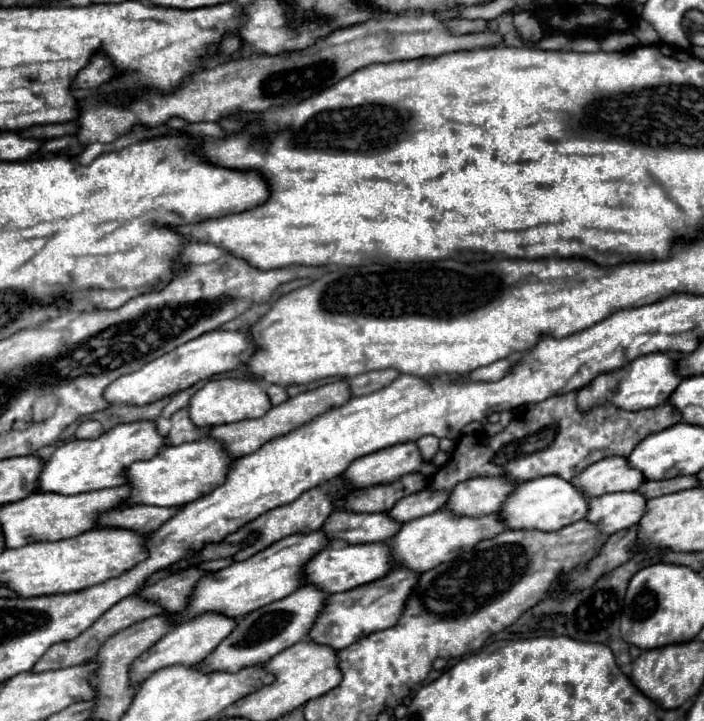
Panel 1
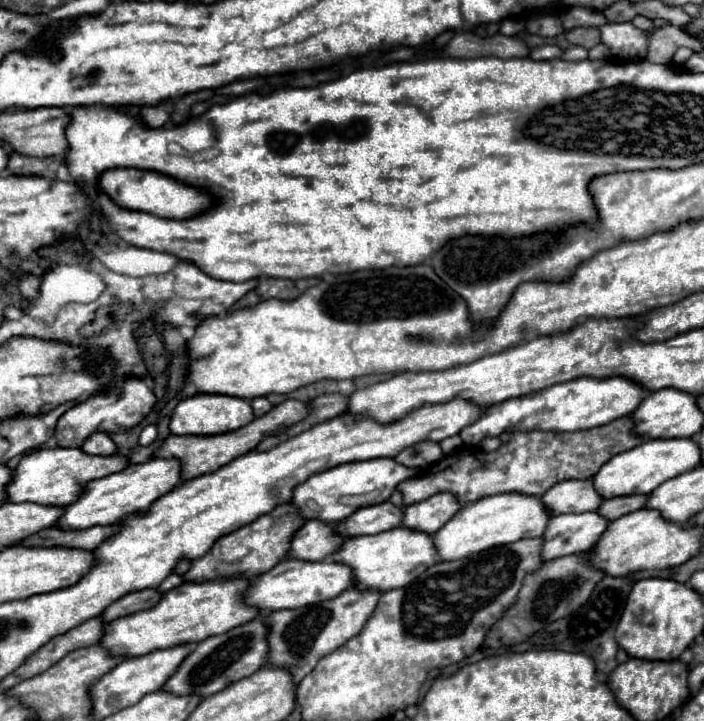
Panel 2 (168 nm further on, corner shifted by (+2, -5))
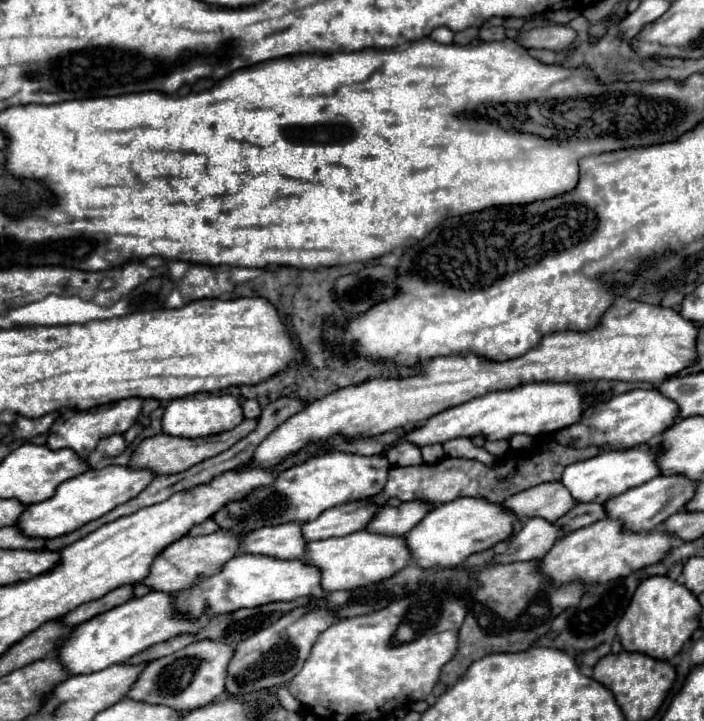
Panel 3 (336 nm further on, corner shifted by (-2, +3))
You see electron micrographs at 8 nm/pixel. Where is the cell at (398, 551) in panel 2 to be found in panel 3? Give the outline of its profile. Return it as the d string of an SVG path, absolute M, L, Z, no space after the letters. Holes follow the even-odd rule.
M360 530L340 538L310 542L304 560L312 562L312 566L318 566L322 570L322 588L334 592L334 590L354 590L374 582L388 580L408 566L412 554L404 536L386 536L386 534Z

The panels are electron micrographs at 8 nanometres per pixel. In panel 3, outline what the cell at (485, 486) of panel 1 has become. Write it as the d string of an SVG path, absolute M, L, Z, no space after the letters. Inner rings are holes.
M410 500L402 502L400 506L382 506L380 512L374 516L374 520L368 524L366 530L376 534L408 534L416 524L422 522L422 518L432 510L432 504L422 500Z

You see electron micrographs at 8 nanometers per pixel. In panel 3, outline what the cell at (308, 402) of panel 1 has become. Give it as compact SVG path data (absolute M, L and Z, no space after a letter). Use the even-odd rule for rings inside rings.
M242 420L236 428L222 432L222 434L214 434L214 436L206 436L206 438L180 438L180 436L168 436L168 434L158 434L152 438L144 438L138 448L132 454L130 466L152 466L152 470L156 470L156 474L178 474L184 472L188 468L192 468L194 464L200 464L206 458L218 456L220 452L232 448L238 440L246 438L250 432L254 432L258 426L258 420Z

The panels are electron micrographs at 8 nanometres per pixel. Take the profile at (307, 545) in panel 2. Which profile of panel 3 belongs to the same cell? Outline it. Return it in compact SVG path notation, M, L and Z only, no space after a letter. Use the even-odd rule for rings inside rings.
M286 522L280 526L266 526L242 538L242 552L264 554L284 560L304 558L306 538L302 536L302 522Z

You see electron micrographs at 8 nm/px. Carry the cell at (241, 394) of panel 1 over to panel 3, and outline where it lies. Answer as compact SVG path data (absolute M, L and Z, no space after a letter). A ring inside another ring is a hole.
M196 394L186 398L176 398L168 404L164 418L162 418L162 430L170 436L182 436L182 438L202 438L220 434L226 430L236 428L244 420L242 412L242 400L232 394Z

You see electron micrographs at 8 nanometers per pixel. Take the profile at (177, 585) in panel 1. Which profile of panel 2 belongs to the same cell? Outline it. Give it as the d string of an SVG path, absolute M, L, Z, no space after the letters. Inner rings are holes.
M152 588L150 590L138 590L138 592L126 594L124 598L118 598L116 602L112 602L112 606L108 606L108 610L104 610L104 614L100 618L102 618L102 622L110 622L110 620L116 620L122 616L130 616L134 612L152 608L160 598L162 598L162 594L152 590Z

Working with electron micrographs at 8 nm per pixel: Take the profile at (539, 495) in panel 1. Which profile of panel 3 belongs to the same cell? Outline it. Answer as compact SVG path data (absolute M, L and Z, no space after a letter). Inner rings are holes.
M458 498L434 506L428 516L406 534L406 544L412 552L412 560L422 568L454 568L470 554L488 550L494 544L510 538L516 522L518 516L504 504L494 504L484 498Z

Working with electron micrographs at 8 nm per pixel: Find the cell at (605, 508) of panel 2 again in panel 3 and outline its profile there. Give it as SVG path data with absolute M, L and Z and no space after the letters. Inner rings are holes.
M582 502L576 504L568 514L564 514L564 518L556 520L560 522L560 526L568 526L568 530L578 530L584 526L590 526L592 522L598 522L602 518L606 518L606 506L604 504L596 504L596 502Z

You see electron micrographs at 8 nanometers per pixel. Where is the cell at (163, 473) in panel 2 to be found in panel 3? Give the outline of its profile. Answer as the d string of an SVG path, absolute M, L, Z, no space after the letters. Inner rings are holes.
M106 466L102 470L88 470L76 478L62 482L50 500L28 506L18 520L18 526L24 530L26 536L58 538L58 536L70 534L72 530L78 530L80 526L108 514L116 506L136 498L144 488L150 486L154 478L156 474L150 468L138 470L130 466Z

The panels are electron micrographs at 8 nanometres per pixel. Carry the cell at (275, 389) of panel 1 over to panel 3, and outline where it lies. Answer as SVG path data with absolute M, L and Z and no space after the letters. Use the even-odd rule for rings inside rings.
M244 400L242 410L244 410L246 418L260 418L260 414L262 414L262 408L260 408L258 400Z

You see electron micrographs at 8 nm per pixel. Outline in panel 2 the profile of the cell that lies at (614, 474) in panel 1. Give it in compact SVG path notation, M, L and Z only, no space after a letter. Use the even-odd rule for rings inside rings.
M564 480L556 486L548 488L540 500L544 502L544 508L548 514L578 514L596 510L602 502L602 498L596 494L592 480Z

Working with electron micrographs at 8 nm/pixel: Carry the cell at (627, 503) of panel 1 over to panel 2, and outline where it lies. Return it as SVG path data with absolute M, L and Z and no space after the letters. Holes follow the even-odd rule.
M598 512L560 514L548 520L548 530L542 534L542 558L554 560L560 556L580 554L594 546L594 542L606 530L608 520Z

